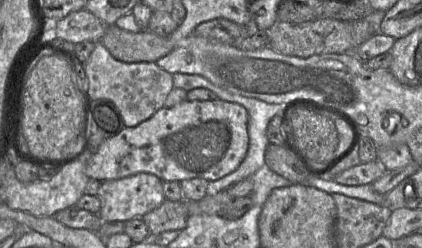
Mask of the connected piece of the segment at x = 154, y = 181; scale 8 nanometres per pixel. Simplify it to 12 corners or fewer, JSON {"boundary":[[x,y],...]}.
{"boundary":[[151,173],[103,181],[102,222],[143,218],[166,200]]}

